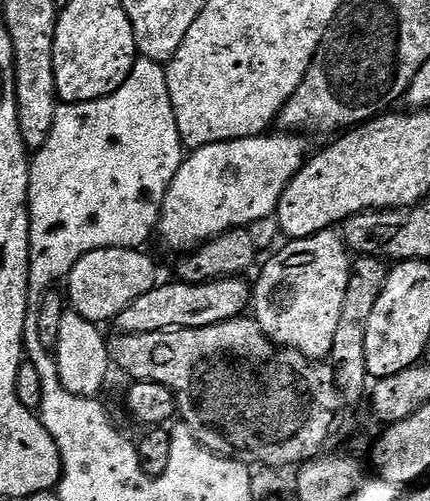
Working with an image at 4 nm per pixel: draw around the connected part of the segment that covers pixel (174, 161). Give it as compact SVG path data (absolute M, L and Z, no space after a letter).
M139 56L134 62L128 79L115 93L101 97L95 101L81 101L75 105L59 104L50 134L46 142L36 150L30 163L30 298L28 308L34 309L38 305L38 296L51 292L57 281L65 282L70 276L72 267L83 257L97 249L138 249L149 239L155 236L162 211L162 200L184 160L184 146L178 128L176 115L172 107L172 99L168 95L168 79L166 70L157 61L150 61L147 57Z

